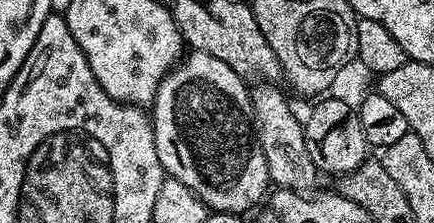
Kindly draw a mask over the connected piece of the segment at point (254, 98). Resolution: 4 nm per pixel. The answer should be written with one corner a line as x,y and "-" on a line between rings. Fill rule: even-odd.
255,83
249,89
249,108
259,135
261,151
265,155
267,176
280,189
307,193
316,188
314,185
317,170
313,159
307,153
303,121
291,110
286,95
275,88
279,87
271,83

